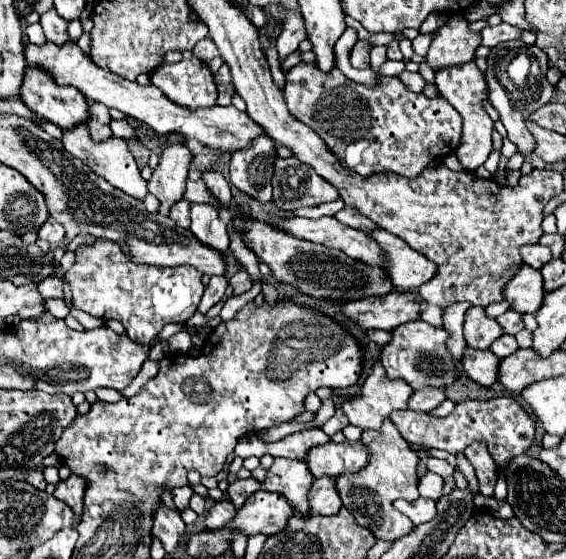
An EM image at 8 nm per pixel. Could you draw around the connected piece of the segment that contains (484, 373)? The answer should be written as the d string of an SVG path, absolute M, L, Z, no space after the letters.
M465 348L461 362L465 366L465 374L473 382L477 382L477 384L481 384L485 388L489 388L491 384L495 384L495 378L499 374L499 362L501 360L495 358L489 350Z

